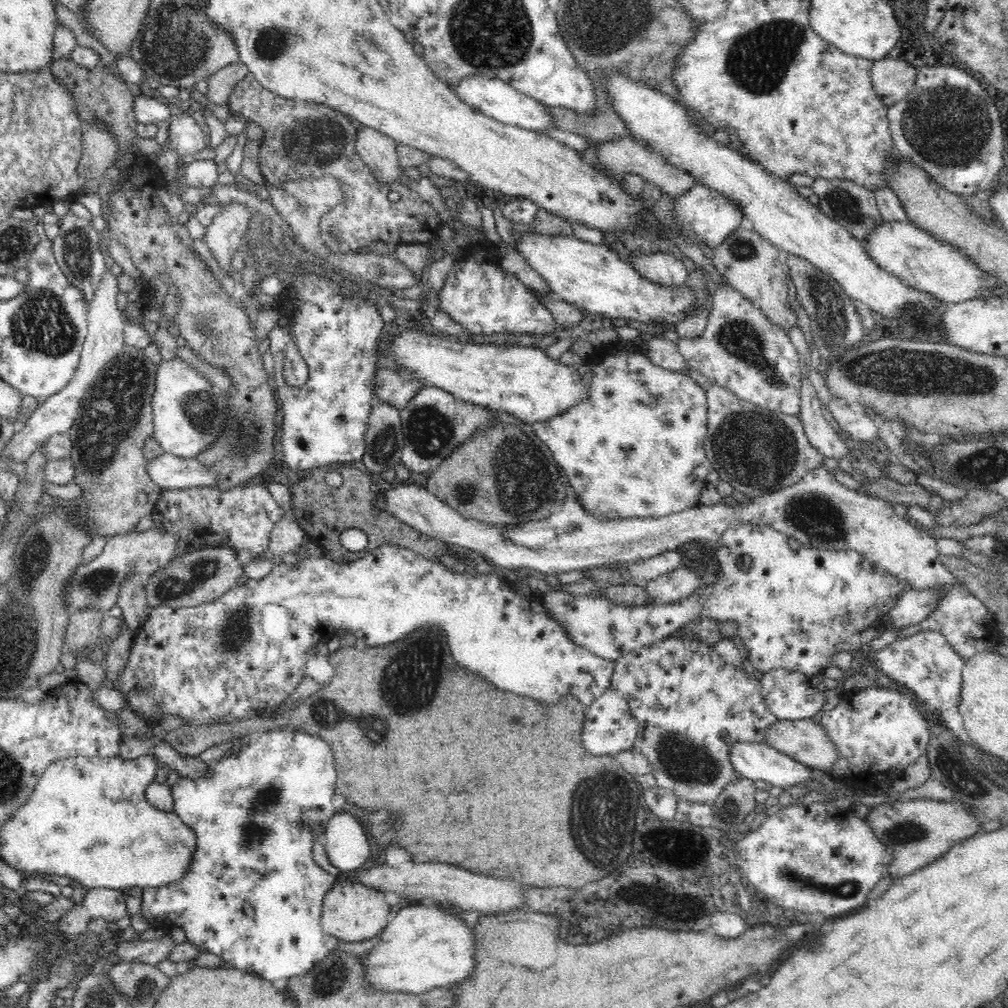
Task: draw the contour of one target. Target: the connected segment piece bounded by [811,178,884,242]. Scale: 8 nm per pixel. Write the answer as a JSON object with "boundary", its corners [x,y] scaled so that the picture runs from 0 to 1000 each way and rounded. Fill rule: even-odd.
{"boundary":[[[810,177],[805,185],[807,191],[813,195],[813,208],[825,218],[833,221],[838,228],[843,230],[846,236],[857,240],[863,236],[863,230],[867,230],[870,224],[877,219],[870,205],[867,191],[859,186],[853,185],[841,179]]]}

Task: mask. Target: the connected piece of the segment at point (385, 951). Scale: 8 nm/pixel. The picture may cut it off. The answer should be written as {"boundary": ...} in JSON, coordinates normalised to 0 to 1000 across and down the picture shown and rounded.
{"boundary":[[[421,895],[402,897],[376,930],[375,937],[359,950],[361,975],[365,975],[371,983],[416,987],[431,980],[449,980],[470,964],[472,934],[468,926],[468,913],[457,912],[447,902]]]}

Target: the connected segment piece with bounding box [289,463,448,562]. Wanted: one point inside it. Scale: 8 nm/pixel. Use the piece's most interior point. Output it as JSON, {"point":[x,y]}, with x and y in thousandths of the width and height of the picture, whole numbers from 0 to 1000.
{"point":[320,507]}

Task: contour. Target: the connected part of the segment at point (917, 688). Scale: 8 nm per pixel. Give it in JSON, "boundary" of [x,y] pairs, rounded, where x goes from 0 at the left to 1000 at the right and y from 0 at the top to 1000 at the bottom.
{"boundary":[[[929,625],[911,626],[905,632],[888,636],[869,647],[866,660],[871,669],[891,676],[899,685],[903,685],[915,696],[923,696],[931,705],[951,701],[957,655],[946,647],[938,632]]]}

